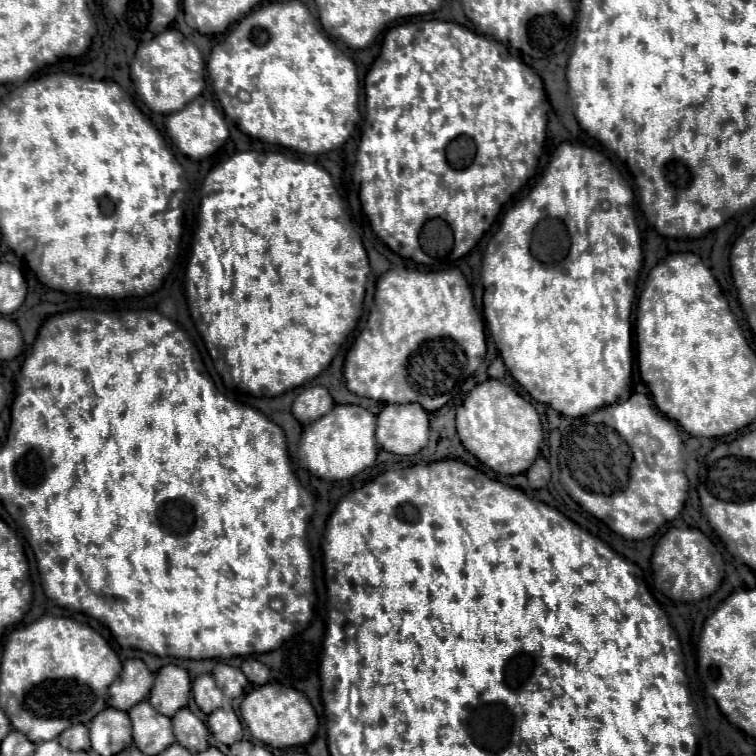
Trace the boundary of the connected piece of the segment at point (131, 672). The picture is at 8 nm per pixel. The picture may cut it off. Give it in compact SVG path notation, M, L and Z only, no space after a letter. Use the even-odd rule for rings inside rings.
M127 659L121 675L109 687L107 703L113 709L129 711L133 705L149 697L151 685L153 685L153 673L143 665L143 661Z

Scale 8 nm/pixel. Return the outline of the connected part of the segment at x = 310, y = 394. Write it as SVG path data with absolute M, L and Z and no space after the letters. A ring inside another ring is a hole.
M313 385L303 389L293 401L293 415L301 425L317 421L333 409L333 397L321 385Z

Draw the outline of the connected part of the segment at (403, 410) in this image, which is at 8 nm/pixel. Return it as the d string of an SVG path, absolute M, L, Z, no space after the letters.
M385 405L377 415L375 439L395 455L415 455L429 441L429 415L421 405Z

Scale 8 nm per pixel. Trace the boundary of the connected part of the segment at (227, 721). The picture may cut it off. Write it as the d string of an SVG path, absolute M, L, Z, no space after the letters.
M217 709L209 715L207 727L213 737L225 745L233 745L243 739L243 727L233 709Z

